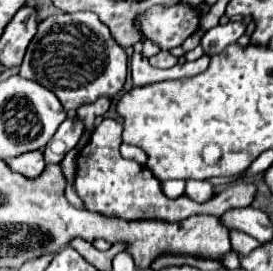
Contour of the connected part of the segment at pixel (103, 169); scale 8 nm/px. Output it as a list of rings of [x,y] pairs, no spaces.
[[[103,119],[89,143],[79,151],[77,155],[77,175],[75,175],[75,191],[83,199],[85,207],[89,211],[101,211],[105,215],[117,215],[123,219],[157,219],[157,221],[181,221],[191,215],[215,215],[225,213],[233,207],[247,207],[253,201],[255,187],[233,183],[229,189],[217,193],[205,203],[195,203],[187,195],[181,195],[177,199],[169,199],[161,191],[161,183],[155,179],[155,175],[137,161],[123,159],[119,153],[121,147],[121,131],[123,125],[115,119]]]

